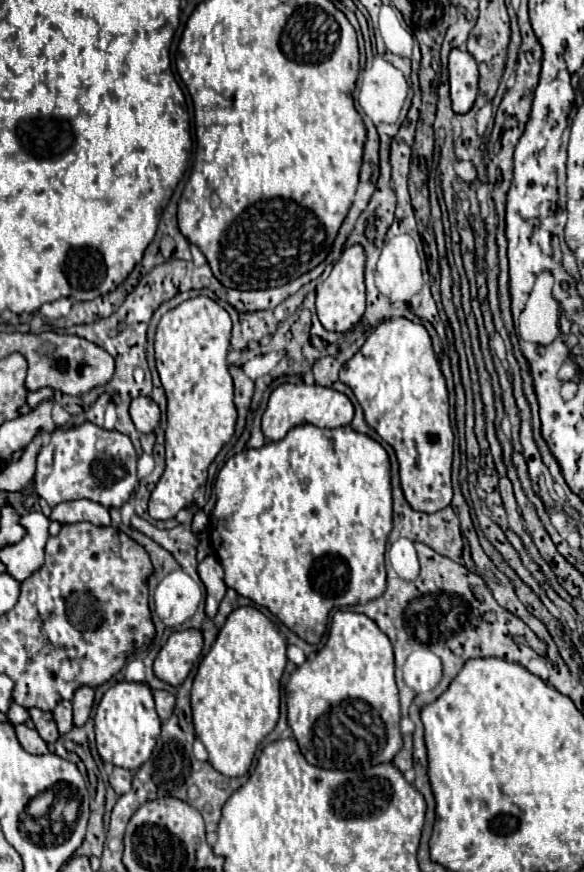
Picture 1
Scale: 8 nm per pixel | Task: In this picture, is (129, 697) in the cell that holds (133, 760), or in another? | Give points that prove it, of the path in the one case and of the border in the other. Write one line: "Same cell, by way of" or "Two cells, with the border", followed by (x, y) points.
Same cell, by way of (130, 729)

